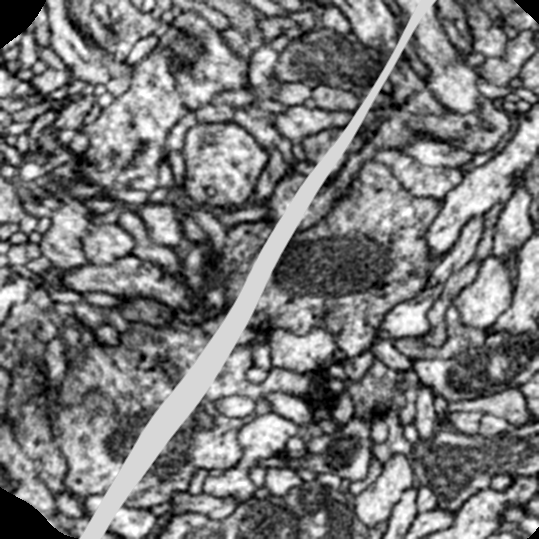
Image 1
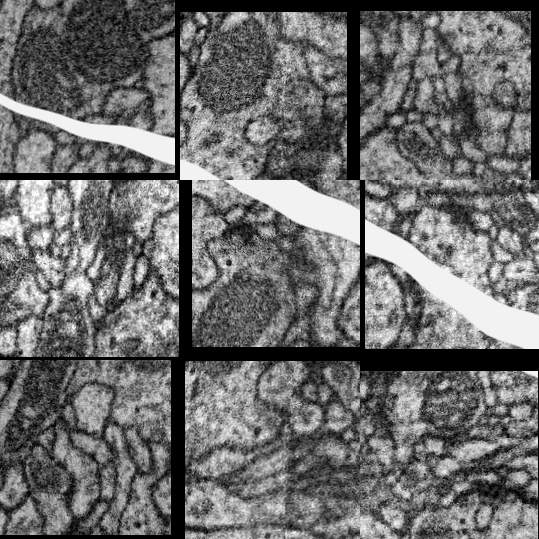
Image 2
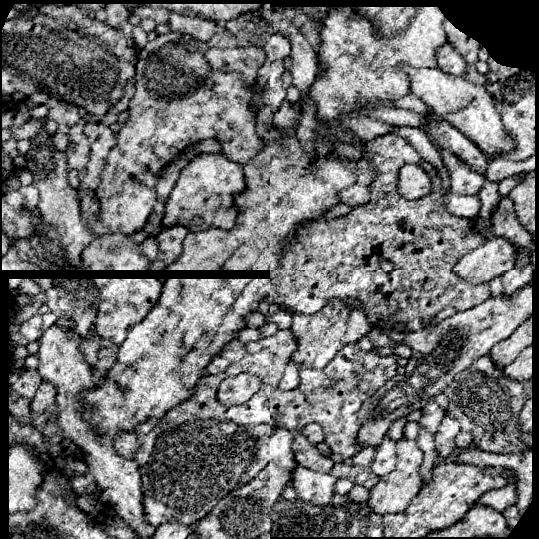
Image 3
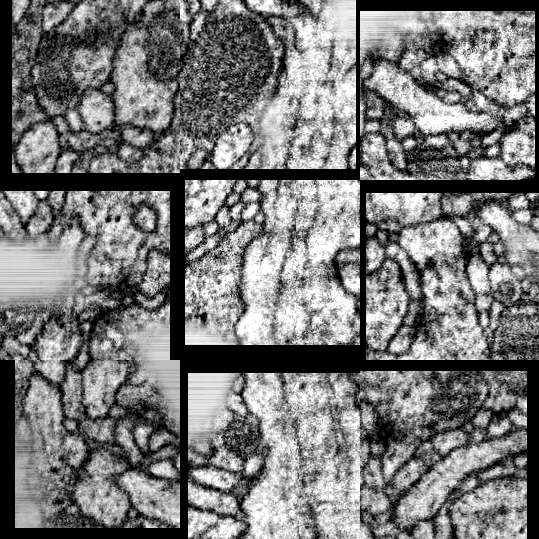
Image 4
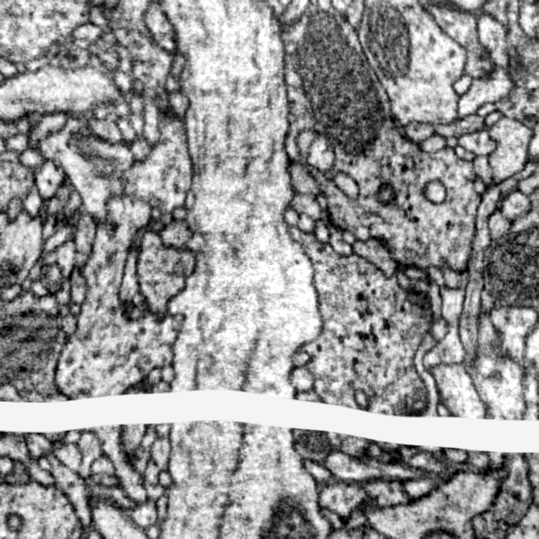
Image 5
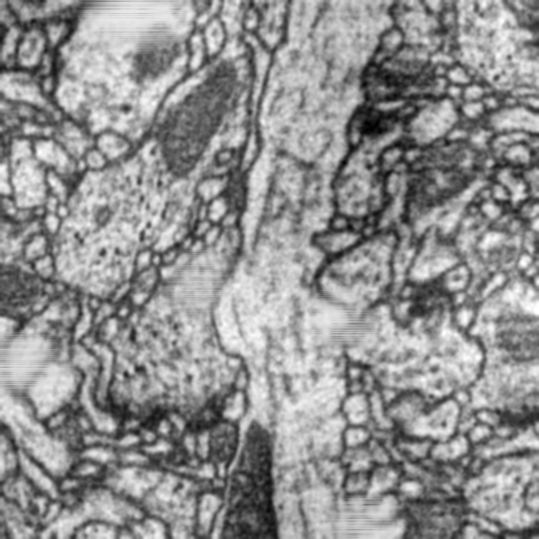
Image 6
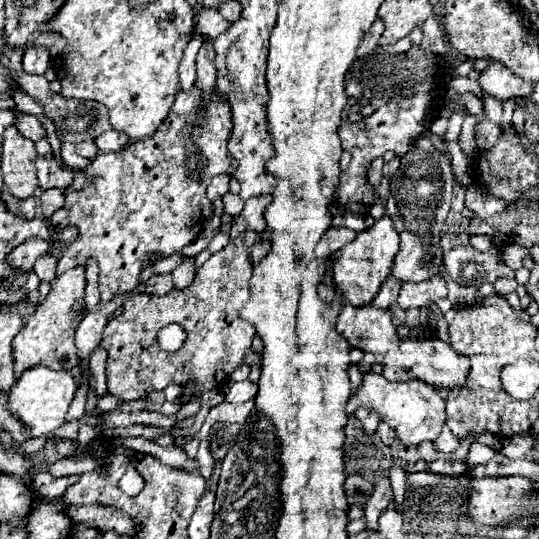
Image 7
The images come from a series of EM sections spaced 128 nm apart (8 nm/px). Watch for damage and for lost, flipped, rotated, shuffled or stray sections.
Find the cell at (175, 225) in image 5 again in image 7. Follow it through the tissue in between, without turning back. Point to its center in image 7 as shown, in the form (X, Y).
(333, 238)

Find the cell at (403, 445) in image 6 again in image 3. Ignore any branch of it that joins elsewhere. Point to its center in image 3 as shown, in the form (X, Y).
(221, 37)

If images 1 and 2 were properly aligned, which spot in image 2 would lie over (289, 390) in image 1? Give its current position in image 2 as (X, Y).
(171, 191)

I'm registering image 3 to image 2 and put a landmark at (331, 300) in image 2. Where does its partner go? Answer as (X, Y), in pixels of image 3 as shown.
(240, 222)

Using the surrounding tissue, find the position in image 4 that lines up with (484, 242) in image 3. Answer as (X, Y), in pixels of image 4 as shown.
(123, 409)

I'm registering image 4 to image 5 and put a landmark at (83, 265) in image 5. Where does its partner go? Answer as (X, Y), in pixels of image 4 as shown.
(470, 281)

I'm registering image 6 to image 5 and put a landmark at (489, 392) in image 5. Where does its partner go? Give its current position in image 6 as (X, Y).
(36, 390)

